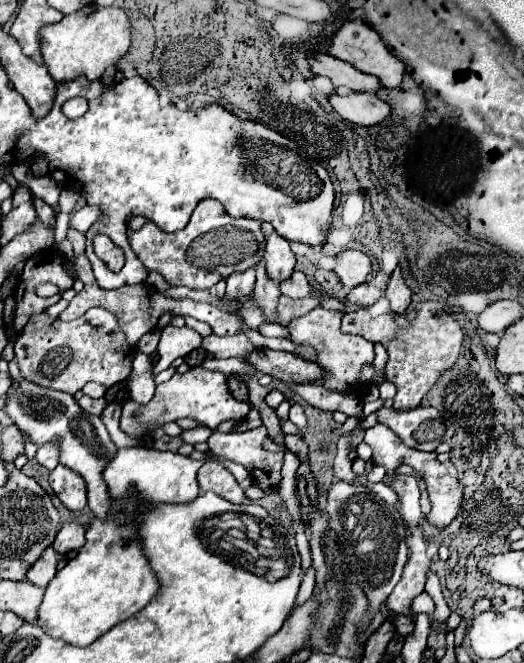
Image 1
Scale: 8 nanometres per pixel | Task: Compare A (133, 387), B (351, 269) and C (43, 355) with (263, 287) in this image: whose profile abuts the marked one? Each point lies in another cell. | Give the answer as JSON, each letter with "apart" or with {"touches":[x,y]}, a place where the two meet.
{"A":"apart","B":"apart","C":"apart"}

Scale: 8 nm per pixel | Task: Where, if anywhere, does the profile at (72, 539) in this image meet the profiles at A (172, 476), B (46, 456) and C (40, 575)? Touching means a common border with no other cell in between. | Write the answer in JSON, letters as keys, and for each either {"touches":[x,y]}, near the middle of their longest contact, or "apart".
{"A":{"touches":[84,537]},"B":"apart","C":{"touches":[56,551]}}

